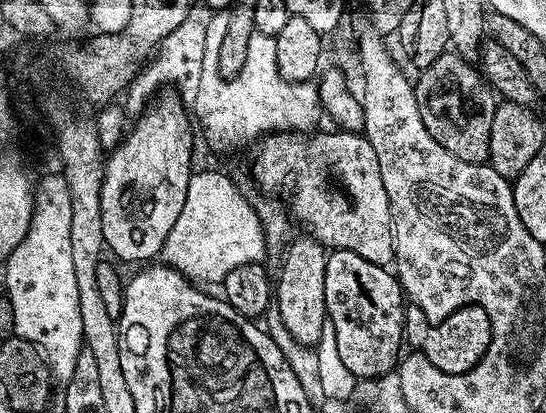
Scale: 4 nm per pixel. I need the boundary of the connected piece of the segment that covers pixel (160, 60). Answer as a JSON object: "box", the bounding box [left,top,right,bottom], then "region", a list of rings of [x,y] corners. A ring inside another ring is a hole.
{"box":[123,17,206,121],"region":[[[190,17],[174,32],[169,33],[154,52],[149,63],[129,82],[123,95],[123,100],[125,99],[123,113],[129,121],[136,120],[138,116],[144,114],[150,99],[166,85],[170,85],[177,92],[178,97],[187,107],[192,107],[195,103],[203,70],[206,27],[204,22],[194,21],[195,19]]]}

